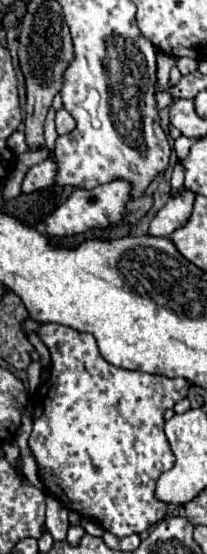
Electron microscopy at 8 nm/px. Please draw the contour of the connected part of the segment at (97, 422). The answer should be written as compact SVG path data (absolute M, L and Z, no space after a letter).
M25 320L23 322L23 332L35 332L41 342L49 348L51 352L51 376L45 384L41 384L41 388L37 390L37 398L41 398L41 402L33 408L33 432L31 432L31 438L29 438L29 448L37 460L37 466L39 466L39 476L47 488L49 494L53 494L55 498L59 498L63 504L67 504L73 512L79 512L81 516L87 516L87 518L93 518L95 522L99 522L105 530L109 530L111 534L115 534L117 538L123 538L123 536L129 536L129 534L141 534L145 530L149 530L153 524L157 524L159 520L159 510L161 510L161 518L165 516L165 502L157 500L155 498L155 482L157 478L169 470L173 464L175 464L175 456L169 448L169 442L165 438L165 432L163 432L163 412L167 408L173 408L173 404L181 398L185 398L189 394L189 382L183 380L183 378L167 378L167 376L157 376L157 374L143 374L139 370L123 370L123 368L117 368L109 362L105 362L105 358L99 354L99 348L97 348L97 342L91 334L83 334L83 332L77 332L73 328L61 328L59 324L39 324L37 320Z

